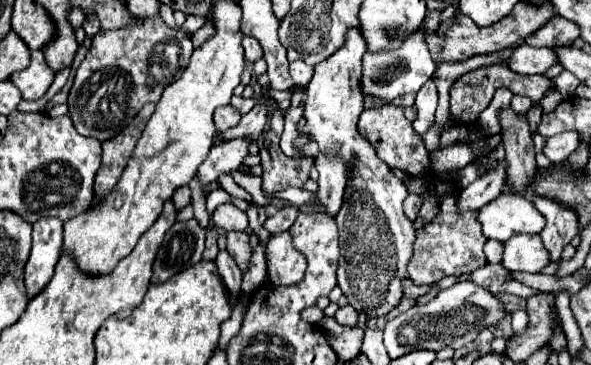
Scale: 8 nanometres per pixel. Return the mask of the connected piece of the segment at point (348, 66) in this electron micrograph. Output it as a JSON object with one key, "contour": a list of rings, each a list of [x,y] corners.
{"contour":[[[350,29],[346,45],[314,67],[314,77],[306,87],[306,125],[302,133],[318,143],[320,153],[340,155],[346,165],[348,183],[342,209],[336,215],[340,229],[338,287],[358,313],[366,313],[368,319],[372,319],[384,317],[400,305],[402,279],[408,277],[406,265],[412,257],[416,231],[402,211],[402,201],[408,195],[404,183],[376,157],[376,151],[356,127],[360,113],[364,111],[360,95],[360,67],[364,53],[364,37],[358,29]]]}

